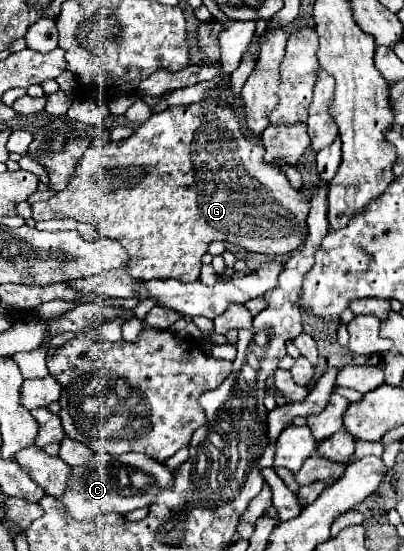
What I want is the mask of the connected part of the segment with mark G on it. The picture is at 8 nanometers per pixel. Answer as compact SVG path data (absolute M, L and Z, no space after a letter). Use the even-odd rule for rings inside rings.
M201 100L195 104L187 104L187 106L169 106L163 112L151 114L149 120L145 120L129 138L121 140L121 142L113 142L109 140L107 144L103 144L101 148L87 148L83 154L83 160L79 162L79 168L73 176L73 180L69 182L69 186L57 194L53 194L49 200L45 202L37 202L33 204L33 220L53 220L53 218L75 218L77 222L93 224L95 228L99 228L101 237L115 238L123 244L123 248L129 254L129 262L125 266L129 276L135 278L159 278L159 280L167 280L167 278L175 278L179 282L195 282L199 280L199 270L201 270L201 256L207 252L207 246L213 240L221 240L221 242L229 242L235 246L241 246L245 250L251 252L261 252L267 256L275 256L275 254L287 254L291 250L301 248L305 236L307 236L307 214L309 214L309 196L301 194L297 190L293 190L293 186L285 180L281 182L279 174L275 174L273 166L267 166L263 160L265 148L259 146L253 138L249 138L241 126L241 118L235 112L235 106L225 104L223 108L217 108L213 100Z

